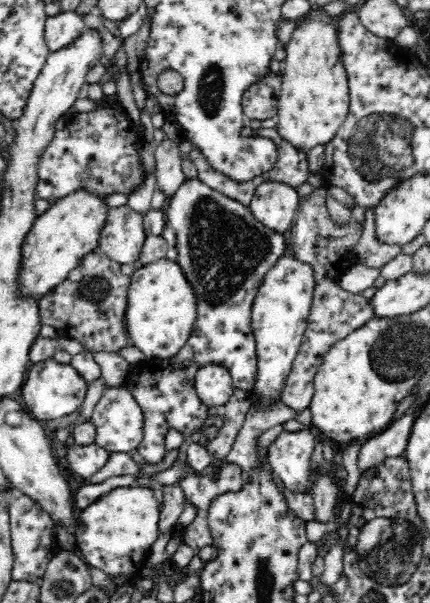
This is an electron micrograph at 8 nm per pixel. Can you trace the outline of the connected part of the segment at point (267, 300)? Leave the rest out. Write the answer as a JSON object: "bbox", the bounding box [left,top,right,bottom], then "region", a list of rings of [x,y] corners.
{"bbox":[249,254,312,412],"region":[[[287,254],[278,258],[268,269],[257,288],[251,308],[251,330],[256,349],[256,370],[249,390],[253,412],[272,409],[282,402],[284,384],[307,325],[312,291],[312,269]]]}

